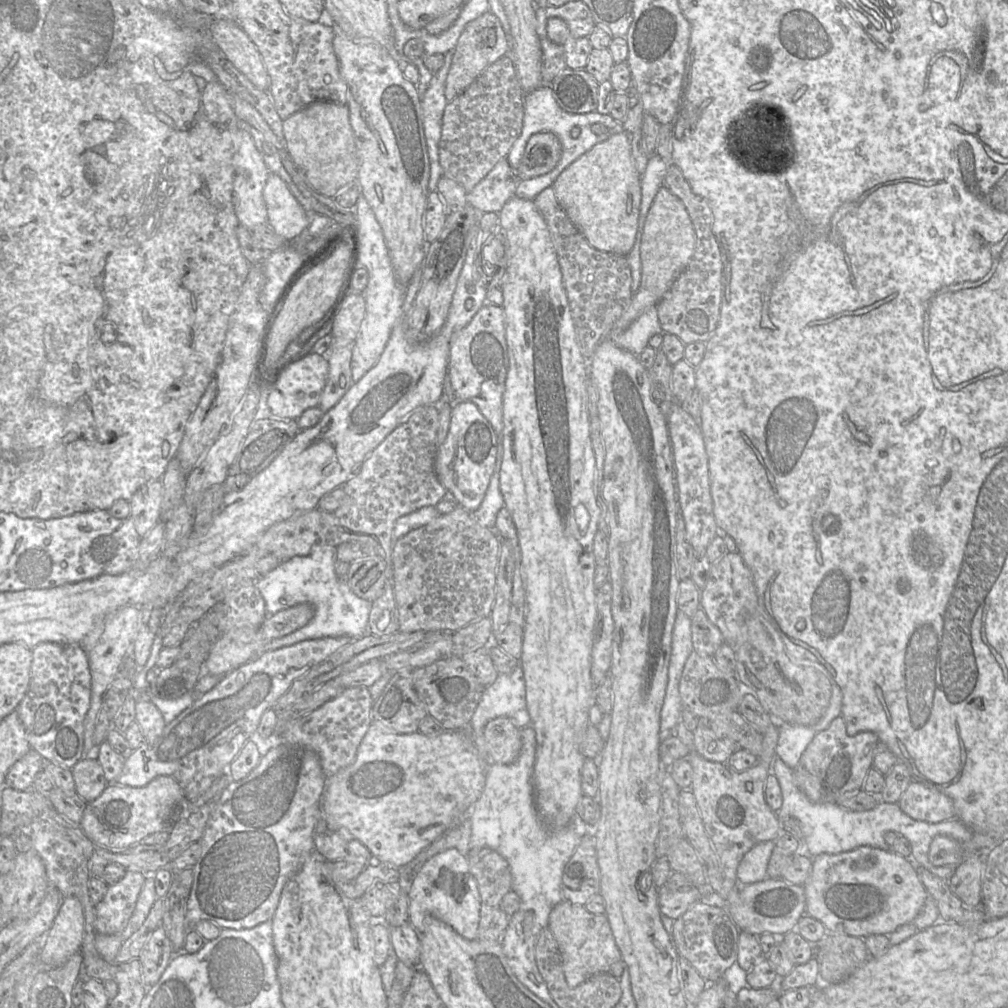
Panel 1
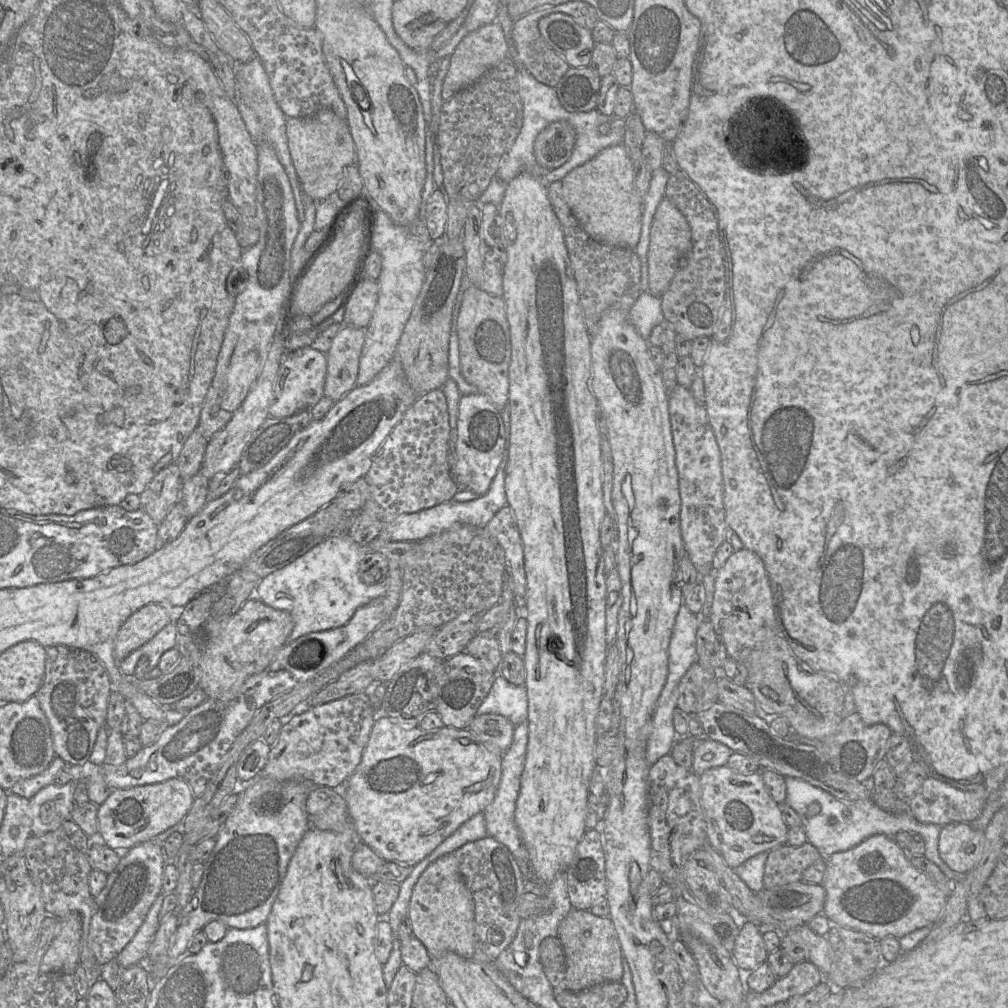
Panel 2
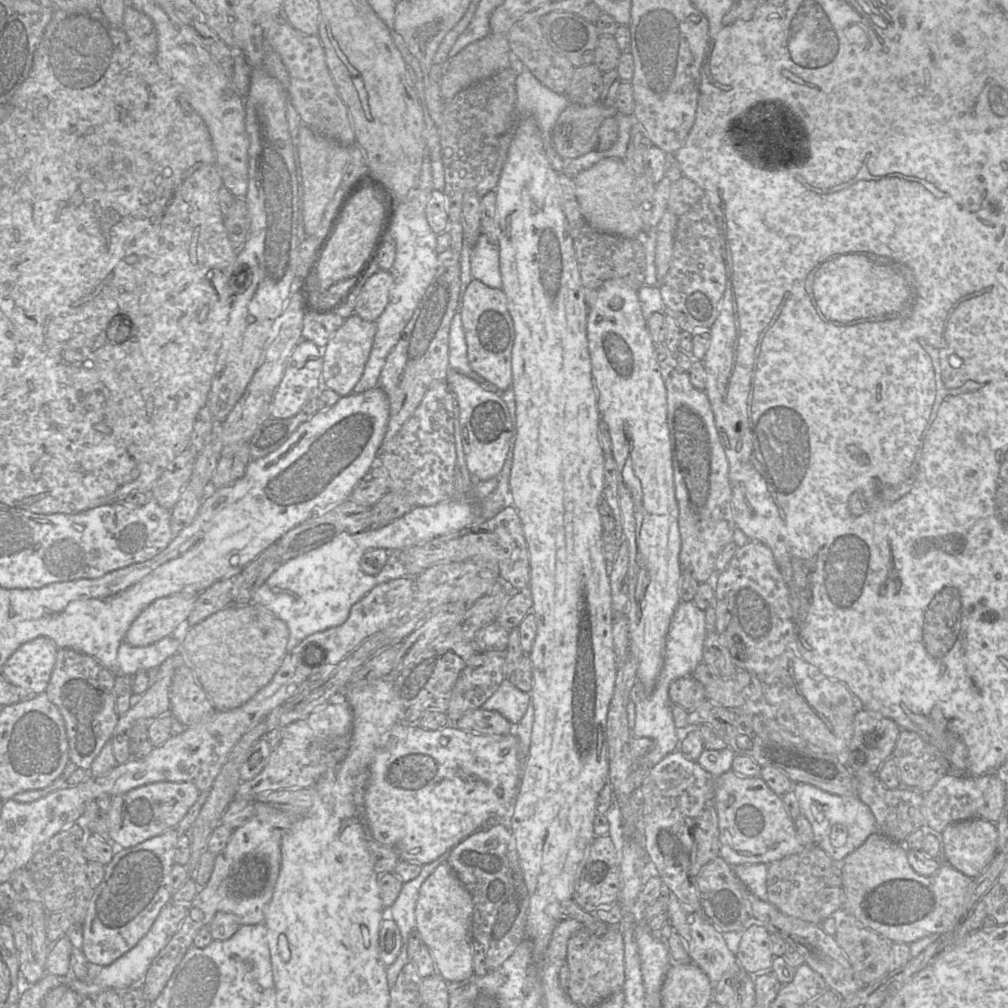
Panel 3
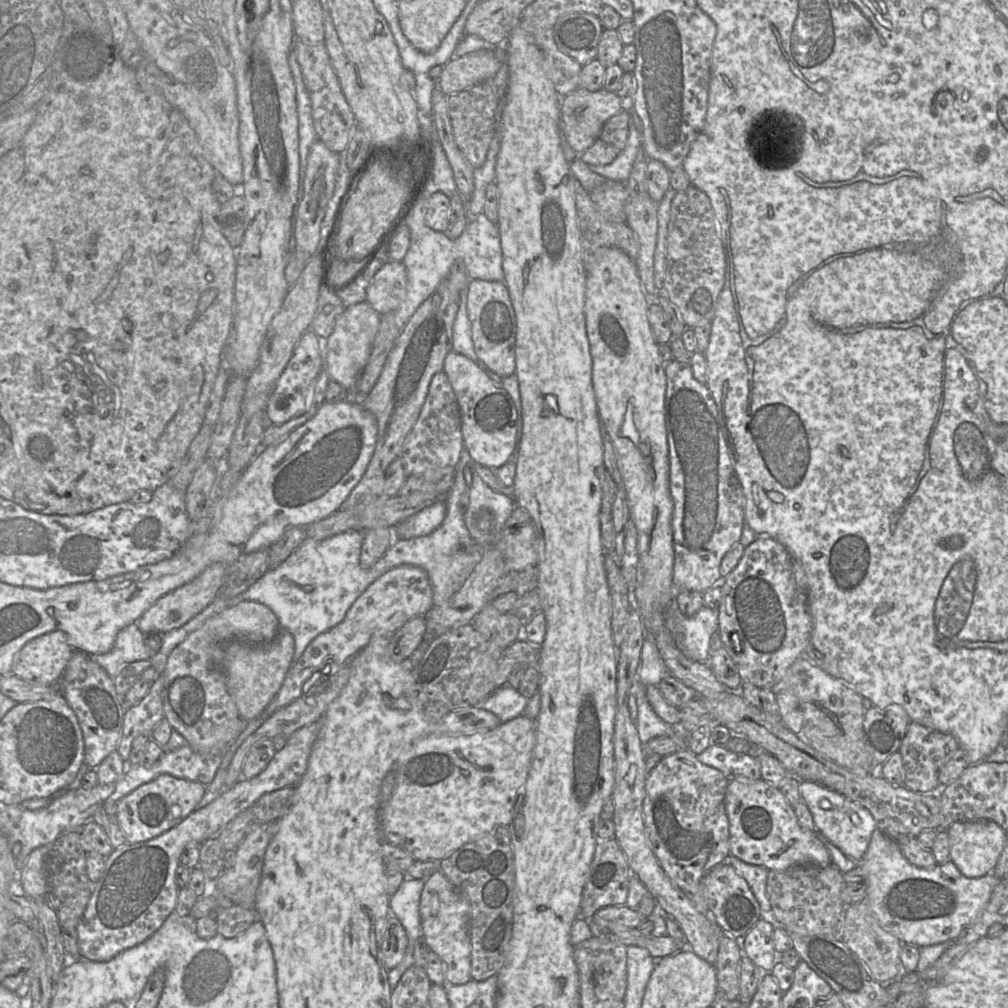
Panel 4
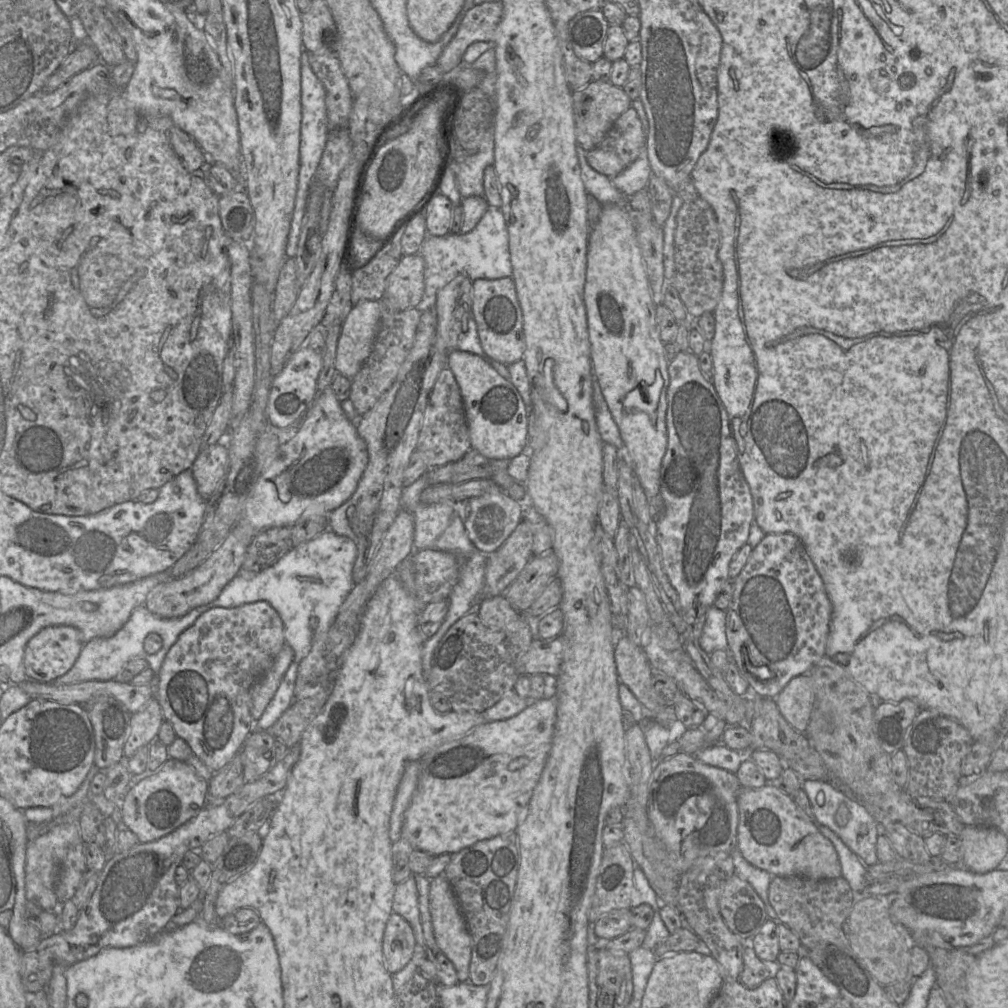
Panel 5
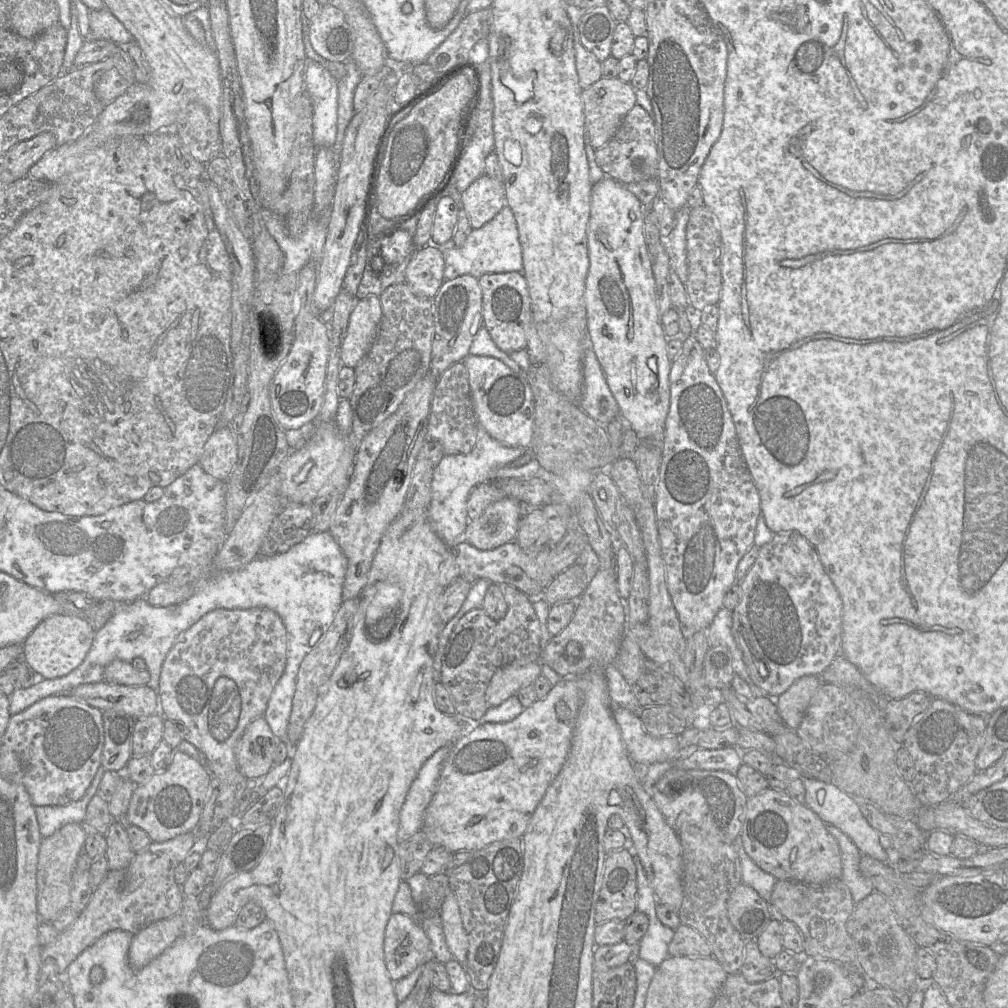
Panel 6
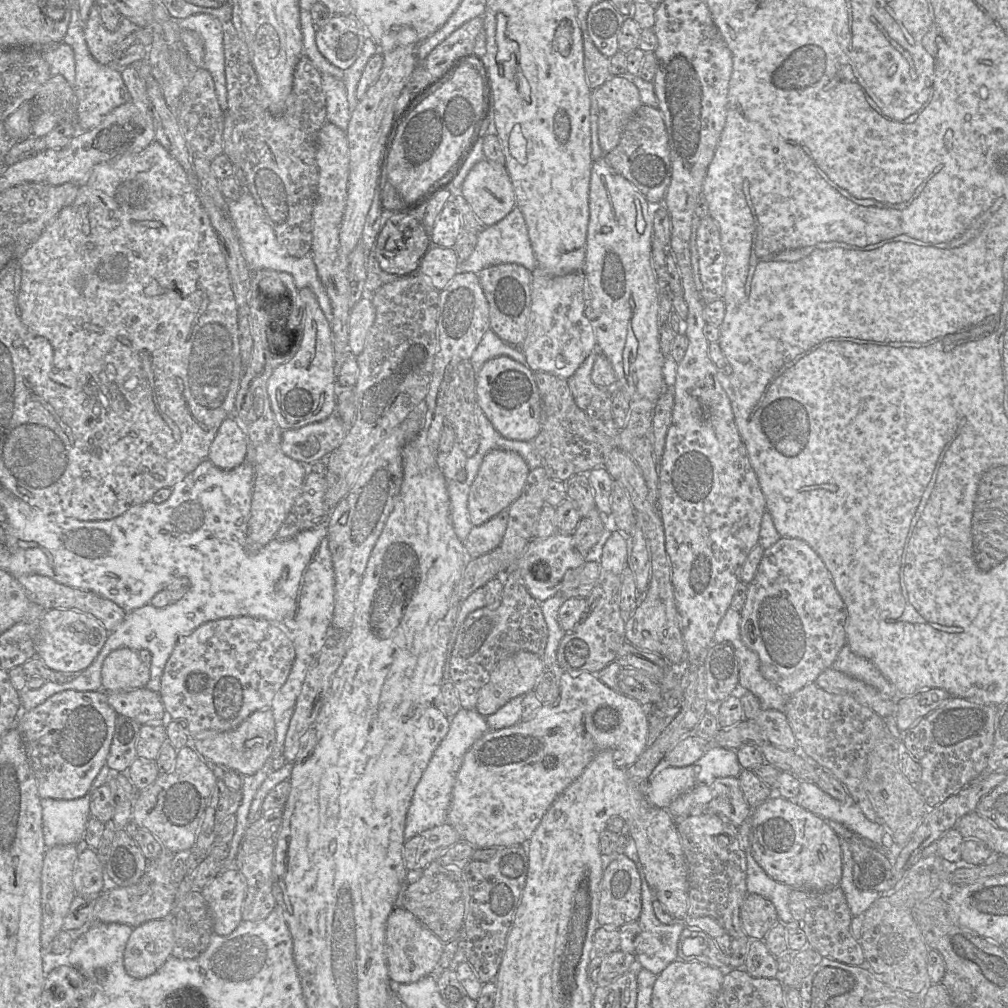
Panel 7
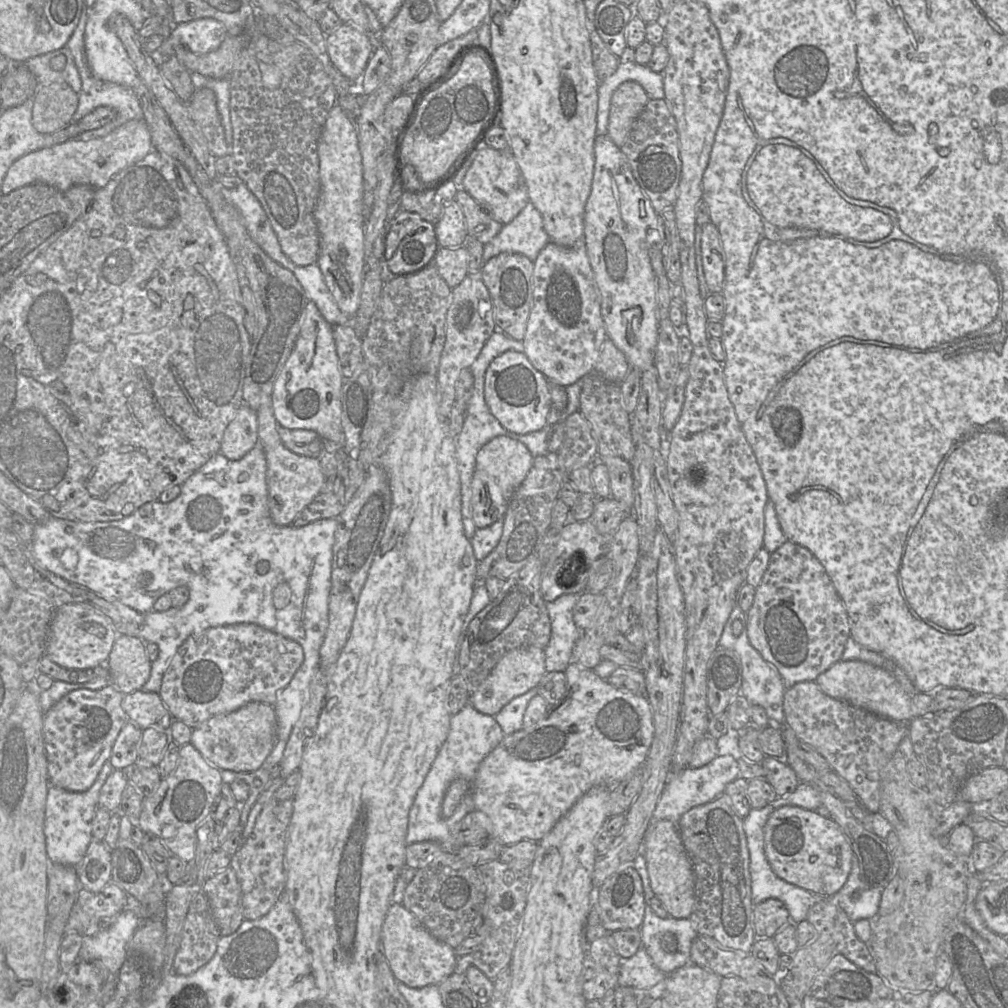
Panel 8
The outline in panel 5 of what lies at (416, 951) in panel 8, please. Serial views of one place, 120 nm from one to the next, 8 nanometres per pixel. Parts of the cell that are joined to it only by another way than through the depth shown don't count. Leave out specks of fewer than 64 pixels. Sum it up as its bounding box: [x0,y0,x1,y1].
[382,913,416,972]

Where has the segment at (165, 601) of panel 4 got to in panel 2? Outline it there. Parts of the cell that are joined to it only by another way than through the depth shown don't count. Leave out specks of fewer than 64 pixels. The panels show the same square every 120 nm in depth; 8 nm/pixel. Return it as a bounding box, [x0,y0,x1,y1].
[114,603,171,662]

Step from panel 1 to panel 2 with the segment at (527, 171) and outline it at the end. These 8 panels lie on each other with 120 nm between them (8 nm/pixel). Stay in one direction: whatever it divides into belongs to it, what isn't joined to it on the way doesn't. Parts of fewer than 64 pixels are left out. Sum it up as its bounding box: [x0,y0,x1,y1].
[534,120,576,169]

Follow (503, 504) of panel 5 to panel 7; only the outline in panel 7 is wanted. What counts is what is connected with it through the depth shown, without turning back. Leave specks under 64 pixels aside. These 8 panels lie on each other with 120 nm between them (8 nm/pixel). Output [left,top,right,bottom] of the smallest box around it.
[464,509,509,558]

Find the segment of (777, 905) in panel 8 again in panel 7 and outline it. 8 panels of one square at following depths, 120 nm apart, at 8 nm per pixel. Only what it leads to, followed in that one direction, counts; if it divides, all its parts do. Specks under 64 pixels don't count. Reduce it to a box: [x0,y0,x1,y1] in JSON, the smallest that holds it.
[740,893,779,940]

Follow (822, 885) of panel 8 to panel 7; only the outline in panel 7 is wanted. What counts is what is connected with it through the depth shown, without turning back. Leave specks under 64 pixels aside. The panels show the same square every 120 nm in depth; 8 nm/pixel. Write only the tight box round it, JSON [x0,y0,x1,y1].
[751,794,842,892]

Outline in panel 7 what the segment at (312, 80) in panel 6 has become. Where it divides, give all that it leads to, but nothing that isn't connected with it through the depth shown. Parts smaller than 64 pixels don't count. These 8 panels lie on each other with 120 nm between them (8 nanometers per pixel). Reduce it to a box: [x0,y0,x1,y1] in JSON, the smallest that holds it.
[322,75,351,131]

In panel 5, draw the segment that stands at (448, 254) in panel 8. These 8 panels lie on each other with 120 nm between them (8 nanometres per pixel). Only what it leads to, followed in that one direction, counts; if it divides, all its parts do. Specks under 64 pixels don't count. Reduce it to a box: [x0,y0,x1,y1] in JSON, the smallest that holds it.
[385,254,425,310]

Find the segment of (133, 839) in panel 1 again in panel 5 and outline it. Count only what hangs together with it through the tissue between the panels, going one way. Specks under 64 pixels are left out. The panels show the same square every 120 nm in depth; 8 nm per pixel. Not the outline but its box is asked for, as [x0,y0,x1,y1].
[119,758,208,843]

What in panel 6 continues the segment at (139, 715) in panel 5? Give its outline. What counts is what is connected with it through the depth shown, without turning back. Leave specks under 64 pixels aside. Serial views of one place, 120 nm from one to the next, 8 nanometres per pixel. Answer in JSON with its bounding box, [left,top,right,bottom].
[133,712,163,756]

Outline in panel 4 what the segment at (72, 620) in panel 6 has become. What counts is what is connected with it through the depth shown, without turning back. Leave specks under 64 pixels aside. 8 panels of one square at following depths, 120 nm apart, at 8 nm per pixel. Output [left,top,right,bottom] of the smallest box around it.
[11,631,73,686]

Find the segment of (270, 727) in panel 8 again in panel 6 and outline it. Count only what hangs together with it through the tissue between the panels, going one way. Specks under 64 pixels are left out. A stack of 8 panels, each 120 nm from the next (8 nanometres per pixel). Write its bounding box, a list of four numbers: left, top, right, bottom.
[235,716,280,780]

